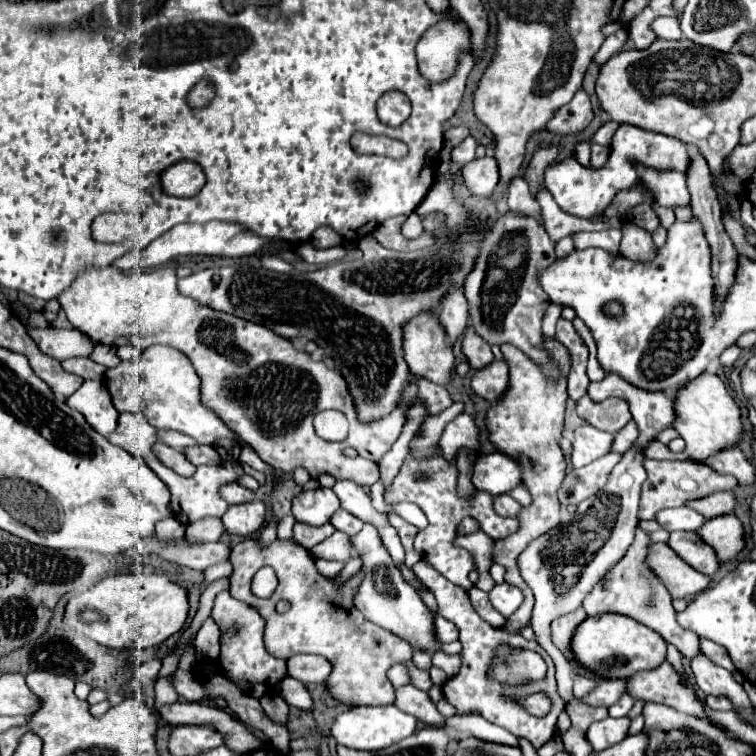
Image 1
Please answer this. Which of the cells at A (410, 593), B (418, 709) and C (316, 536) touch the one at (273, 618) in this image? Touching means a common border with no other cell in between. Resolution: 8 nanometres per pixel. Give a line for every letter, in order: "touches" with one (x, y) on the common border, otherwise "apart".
A: touches (372, 621)
B: touches (394, 696)
C: touches (301, 545)

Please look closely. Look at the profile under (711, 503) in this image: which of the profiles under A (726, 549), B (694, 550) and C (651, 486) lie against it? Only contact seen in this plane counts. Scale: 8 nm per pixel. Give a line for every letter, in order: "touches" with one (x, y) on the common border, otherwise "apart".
A: touches (719, 515)
B: apart
C: touches (708, 496)

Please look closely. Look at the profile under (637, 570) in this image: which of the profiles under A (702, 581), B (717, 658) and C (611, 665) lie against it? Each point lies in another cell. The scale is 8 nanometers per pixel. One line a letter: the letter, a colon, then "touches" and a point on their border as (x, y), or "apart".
A: touches (655, 573)
B: touches (700, 645)
C: touches (635, 620)

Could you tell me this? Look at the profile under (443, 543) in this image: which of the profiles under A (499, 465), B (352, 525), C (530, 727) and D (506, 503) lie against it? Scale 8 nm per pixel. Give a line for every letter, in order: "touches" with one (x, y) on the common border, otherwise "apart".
A: touches (485, 491)
B: apart
C: touches (444, 575)
D: touches (497, 513)

